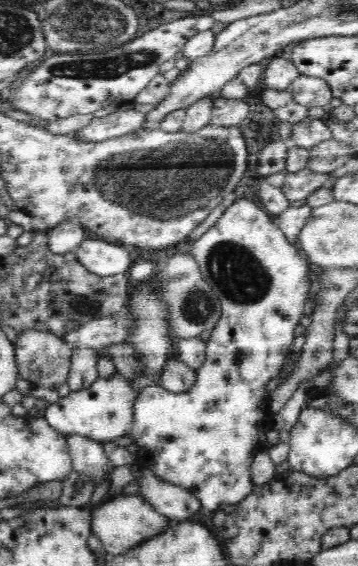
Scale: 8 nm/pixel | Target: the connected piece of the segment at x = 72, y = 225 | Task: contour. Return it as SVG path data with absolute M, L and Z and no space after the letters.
M63 221L49 229L50 252L54 255L70 255L87 237L78 221Z

